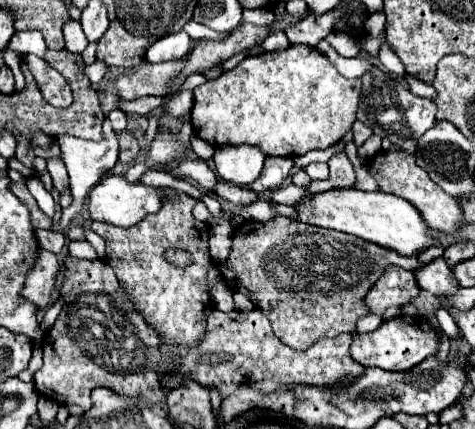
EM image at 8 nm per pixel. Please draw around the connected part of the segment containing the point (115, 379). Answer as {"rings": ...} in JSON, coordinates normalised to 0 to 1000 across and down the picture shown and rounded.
{"rings":[[[139,597],[135,611],[143,625],[135,667],[126,671],[126,685],[135,695],[135,718],[118,755],[105,765],[105,774],[93,788],[93,807],[97,807],[93,848],[72,876],[76,909],[122,942],[164,942],[177,960],[194,951],[189,918],[206,900],[232,904],[265,923],[303,923],[316,937],[341,932],[341,895],[328,881],[328,862],[324,862],[333,844],[328,830],[333,825],[328,807],[337,797],[333,779],[303,751],[303,741],[265,695],[232,615],[215,606],[164,606],[152,597]]]}

